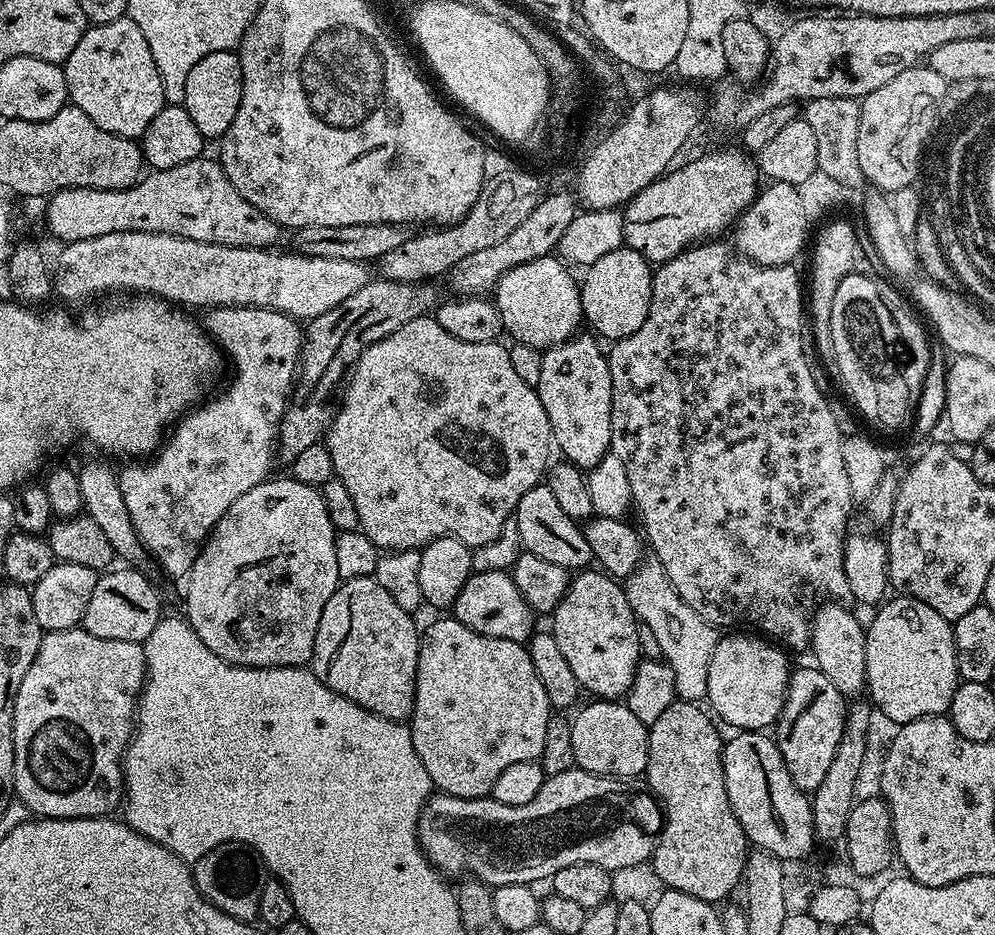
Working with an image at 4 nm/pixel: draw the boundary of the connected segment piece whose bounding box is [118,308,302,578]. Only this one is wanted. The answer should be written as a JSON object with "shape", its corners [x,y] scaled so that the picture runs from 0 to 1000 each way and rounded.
{"shape":[[[210,329],[206,338],[209,339],[203,342],[204,350],[216,363],[228,388],[229,385],[233,388],[233,407],[229,416],[219,420],[214,428],[206,427],[182,445],[164,472],[154,496],[129,494],[119,505],[123,533],[127,533],[127,545],[131,545],[131,558],[135,558],[135,567],[139,567],[150,596],[161,602],[167,615],[181,618],[188,617],[223,550],[227,550],[247,524],[270,512],[272,505],[269,504],[273,501],[273,488],[275,492],[275,480],[279,475],[281,447],[291,427],[291,412],[299,398],[304,371],[303,348],[279,332]]]}

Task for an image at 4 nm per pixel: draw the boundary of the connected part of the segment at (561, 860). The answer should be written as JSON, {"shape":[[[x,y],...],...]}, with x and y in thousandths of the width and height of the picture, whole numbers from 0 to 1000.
{"shape":[[[576,819],[573,824],[569,824],[565,828],[557,828],[550,831],[545,845],[541,845],[540,851],[533,853],[533,858],[529,858],[529,862],[505,862],[505,858],[493,853],[473,856],[472,853],[435,849],[431,851],[429,859],[426,860],[426,866],[422,872],[422,878],[418,884],[418,894],[422,898],[423,909],[426,910],[426,914],[429,916],[431,922],[434,923],[435,928],[439,933],[450,939],[455,939],[454,937],[462,939],[469,935],[471,938],[483,941],[485,945],[491,947],[494,950],[509,948],[510,945],[538,947],[540,944],[539,941],[550,942],[561,930],[565,930],[565,926],[577,926],[581,922],[593,922],[597,926],[605,926],[616,934],[625,927],[652,923],[661,897],[661,884],[659,886],[659,864],[661,865],[661,860],[657,855],[656,848],[651,845],[642,847],[641,844],[634,843],[631,839],[634,837],[628,836],[623,832],[593,828],[589,824]]]}

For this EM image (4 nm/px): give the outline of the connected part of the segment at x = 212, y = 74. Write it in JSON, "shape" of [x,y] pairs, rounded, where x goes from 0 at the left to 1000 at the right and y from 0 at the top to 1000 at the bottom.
{"shape":[[[236,55],[207,58],[207,62],[196,68],[191,79],[187,79],[183,113],[206,151],[220,151],[227,139],[231,139],[231,130],[235,130],[235,122],[239,122],[239,109],[243,109],[243,66]]]}

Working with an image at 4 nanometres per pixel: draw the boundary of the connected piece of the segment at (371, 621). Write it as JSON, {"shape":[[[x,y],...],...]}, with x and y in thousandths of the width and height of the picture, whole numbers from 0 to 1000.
{"shape":[[[374,616],[348,620],[330,641],[324,652],[324,665],[320,665],[320,678],[316,687],[312,713],[314,720],[332,738],[352,747],[360,755],[403,772],[414,765],[418,745],[418,718],[423,673],[418,672],[415,656],[404,652]]]}

